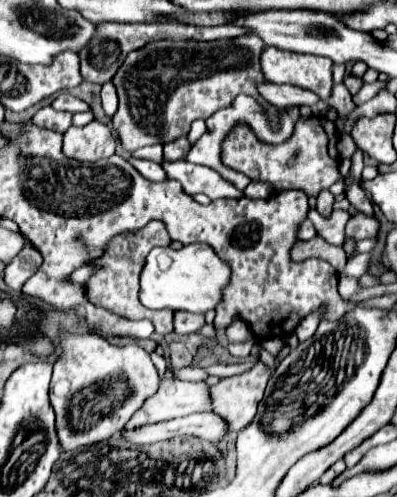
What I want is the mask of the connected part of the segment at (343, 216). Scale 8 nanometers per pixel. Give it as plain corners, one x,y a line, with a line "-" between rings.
315,208
309,210
309,220
317,228
317,234
327,240
329,244
342,246
345,239
345,226
349,222
351,214
347,210
333,210
331,218
323,218

